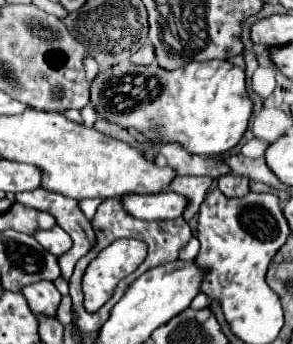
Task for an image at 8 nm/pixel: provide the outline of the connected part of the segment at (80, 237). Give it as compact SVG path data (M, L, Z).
M45 189L23 191L17 195L17 201L27 207L35 207L39 211L51 213L57 219L57 225L63 227L73 239L73 247L65 255L59 257L61 275L69 279L77 259L83 257L95 245L95 233L91 229L91 221L81 213L75 199L69 199L69 197L63 197L59 193L51 193Z

